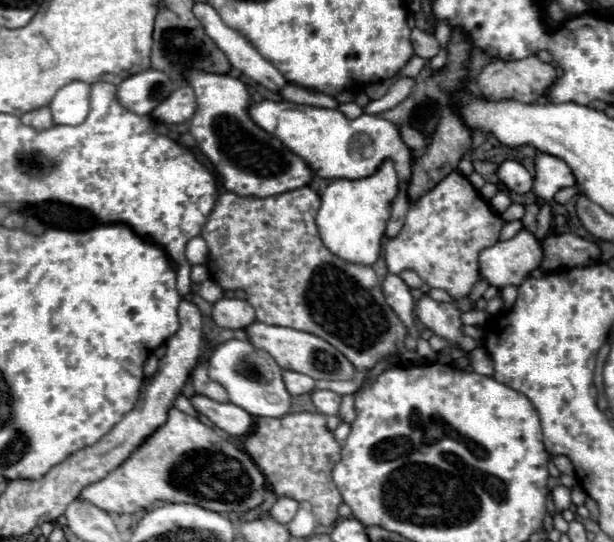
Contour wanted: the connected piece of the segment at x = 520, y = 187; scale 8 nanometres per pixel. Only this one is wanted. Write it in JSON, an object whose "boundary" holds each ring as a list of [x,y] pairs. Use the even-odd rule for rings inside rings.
{"boundary":[[[514,160],[502,162],[498,168],[498,176],[502,184],[514,194],[526,194],[532,190],[532,176],[520,162],[514,162]]]}

